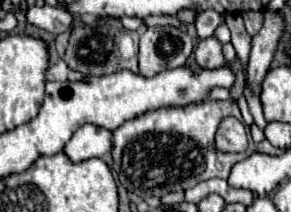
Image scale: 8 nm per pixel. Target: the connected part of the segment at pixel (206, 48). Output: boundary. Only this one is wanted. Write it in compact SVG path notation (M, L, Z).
M205 38L195 48L195 64L201 70L215 70L225 64L225 58L221 54L221 42L217 38Z

